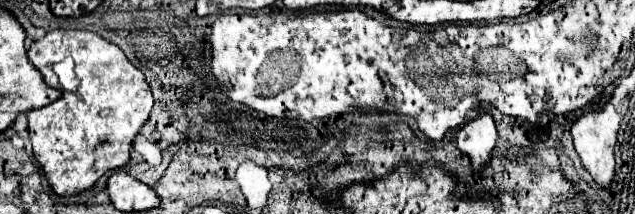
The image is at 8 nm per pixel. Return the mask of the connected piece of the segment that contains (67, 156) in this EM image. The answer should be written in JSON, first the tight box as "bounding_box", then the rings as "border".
{"bounding_box":[27,30,153,196],"border":[[[51,30],[41,40],[33,42],[27,52],[31,64],[43,74],[47,86],[61,90],[61,98],[39,110],[27,112],[29,138],[33,156],[45,172],[51,190],[57,196],[73,196],[97,184],[109,172],[123,168],[129,162],[129,150],[141,126],[149,120],[153,108],[151,88],[139,68],[135,68],[125,54],[105,38],[87,30]]]}

